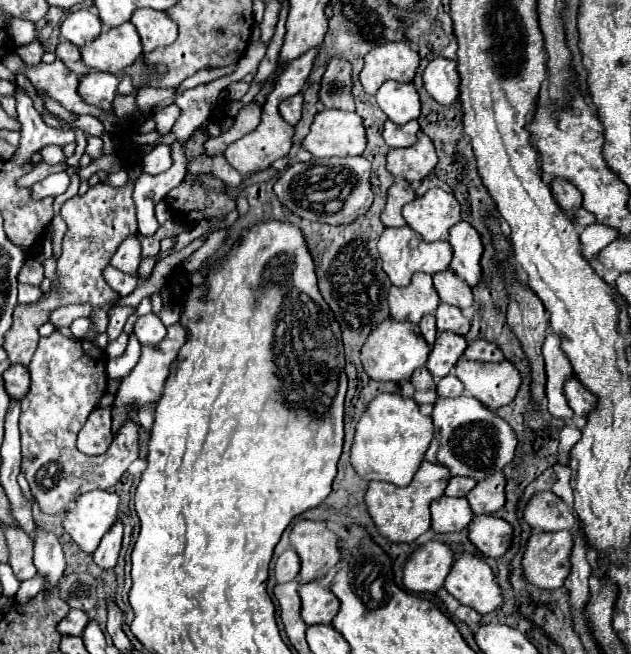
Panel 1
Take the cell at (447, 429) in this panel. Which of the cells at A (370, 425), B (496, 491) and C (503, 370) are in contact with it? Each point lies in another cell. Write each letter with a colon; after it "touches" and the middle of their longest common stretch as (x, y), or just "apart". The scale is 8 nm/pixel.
A: touches (433, 438)
B: touches (490, 475)
C: touches (480, 401)

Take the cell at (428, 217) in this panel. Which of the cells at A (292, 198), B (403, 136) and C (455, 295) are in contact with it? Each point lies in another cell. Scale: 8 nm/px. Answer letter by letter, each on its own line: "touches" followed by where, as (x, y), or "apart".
A: apart
B: apart
C: apart

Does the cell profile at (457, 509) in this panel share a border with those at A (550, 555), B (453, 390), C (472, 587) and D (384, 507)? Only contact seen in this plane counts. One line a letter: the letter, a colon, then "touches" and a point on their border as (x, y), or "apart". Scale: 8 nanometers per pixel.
A: apart
B: apart
C: apart
D: touches (430, 509)

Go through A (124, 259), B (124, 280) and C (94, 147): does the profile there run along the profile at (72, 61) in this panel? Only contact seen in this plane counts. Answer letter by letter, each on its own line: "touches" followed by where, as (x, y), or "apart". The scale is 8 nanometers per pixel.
A: apart
B: apart
C: apart

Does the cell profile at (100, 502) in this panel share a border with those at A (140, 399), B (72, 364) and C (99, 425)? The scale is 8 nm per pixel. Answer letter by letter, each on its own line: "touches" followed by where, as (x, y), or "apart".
A: apart
B: touches (89, 491)
C: apart

